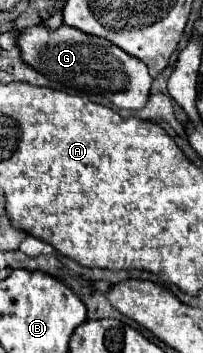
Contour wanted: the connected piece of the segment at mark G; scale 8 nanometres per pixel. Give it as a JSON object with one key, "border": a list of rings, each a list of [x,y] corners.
{"border":[[[35,24],[17,30],[17,48],[21,52],[21,60],[27,66],[37,68],[37,72],[49,80],[85,94],[105,96],[121,110],[139,110],[149,100],[153,80],[147,66],[105,38],[85,34],[67,24],[61,24],[55,30],[45,24]]]}

